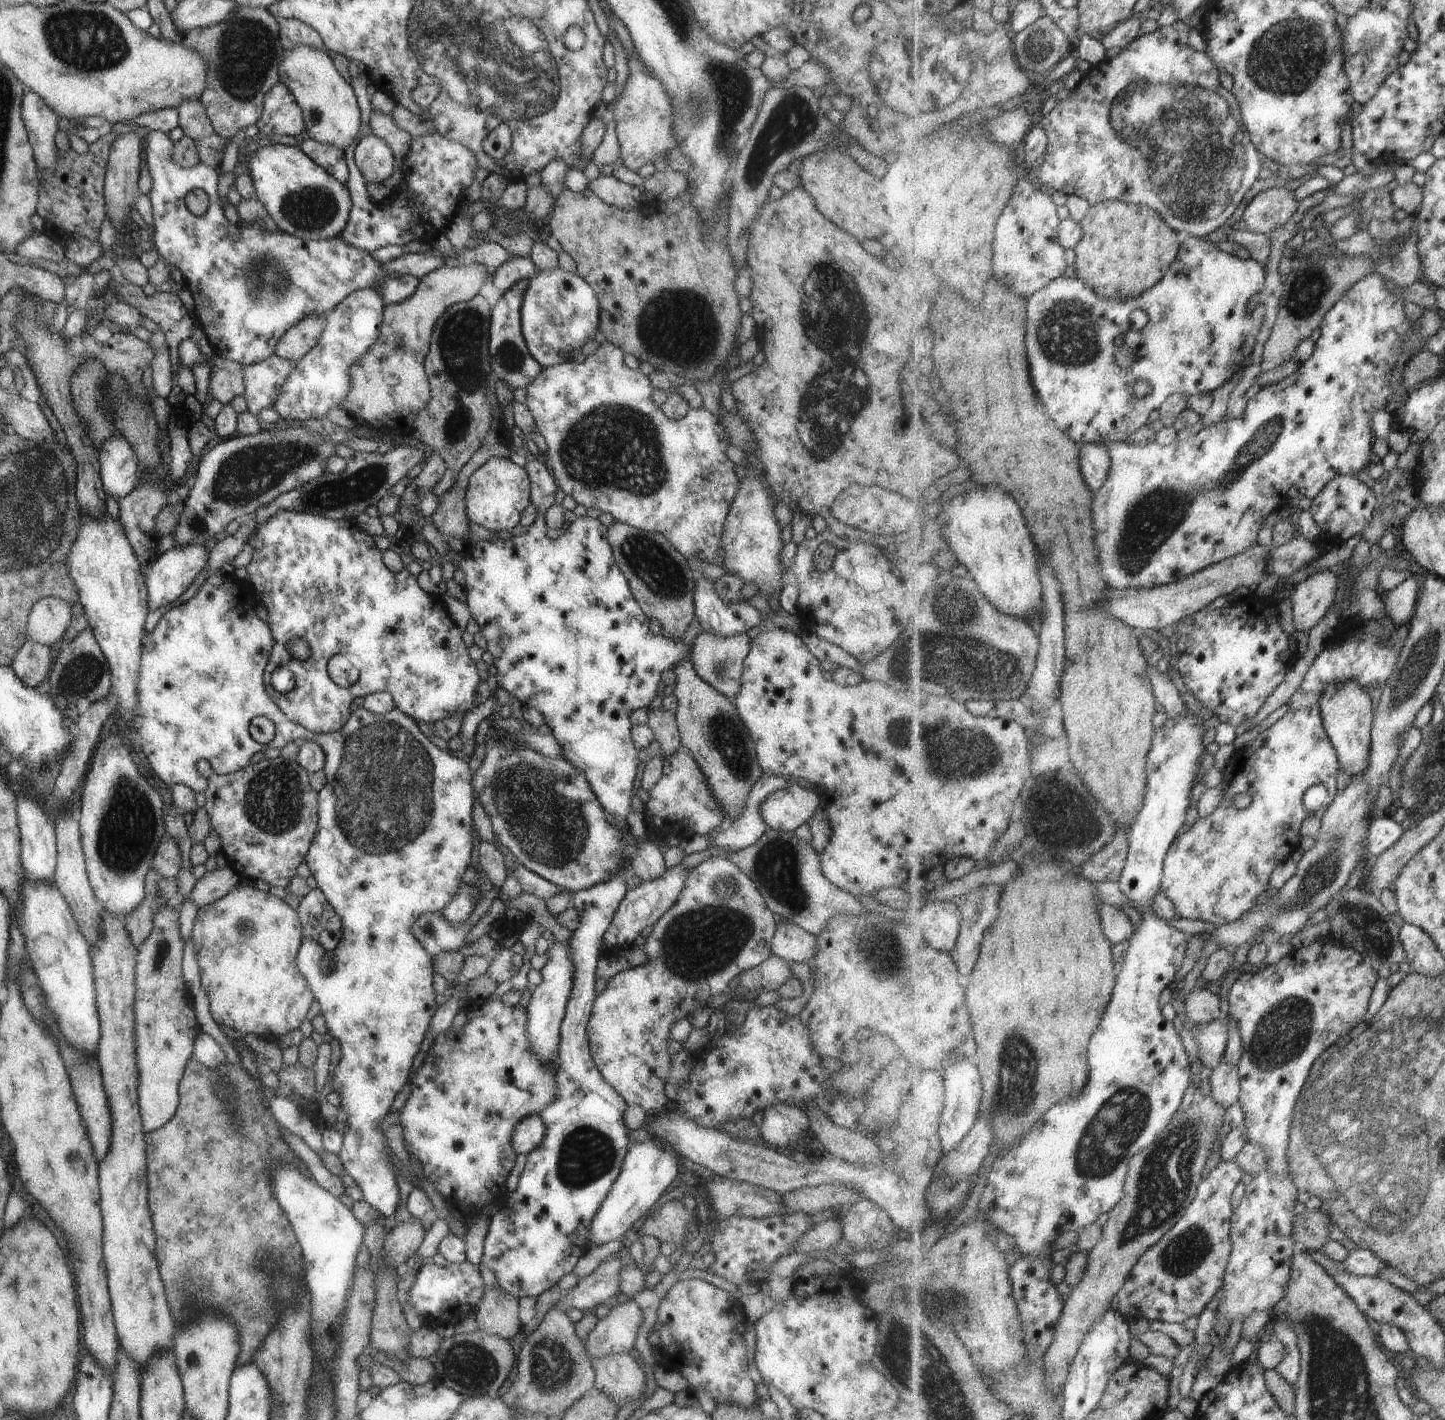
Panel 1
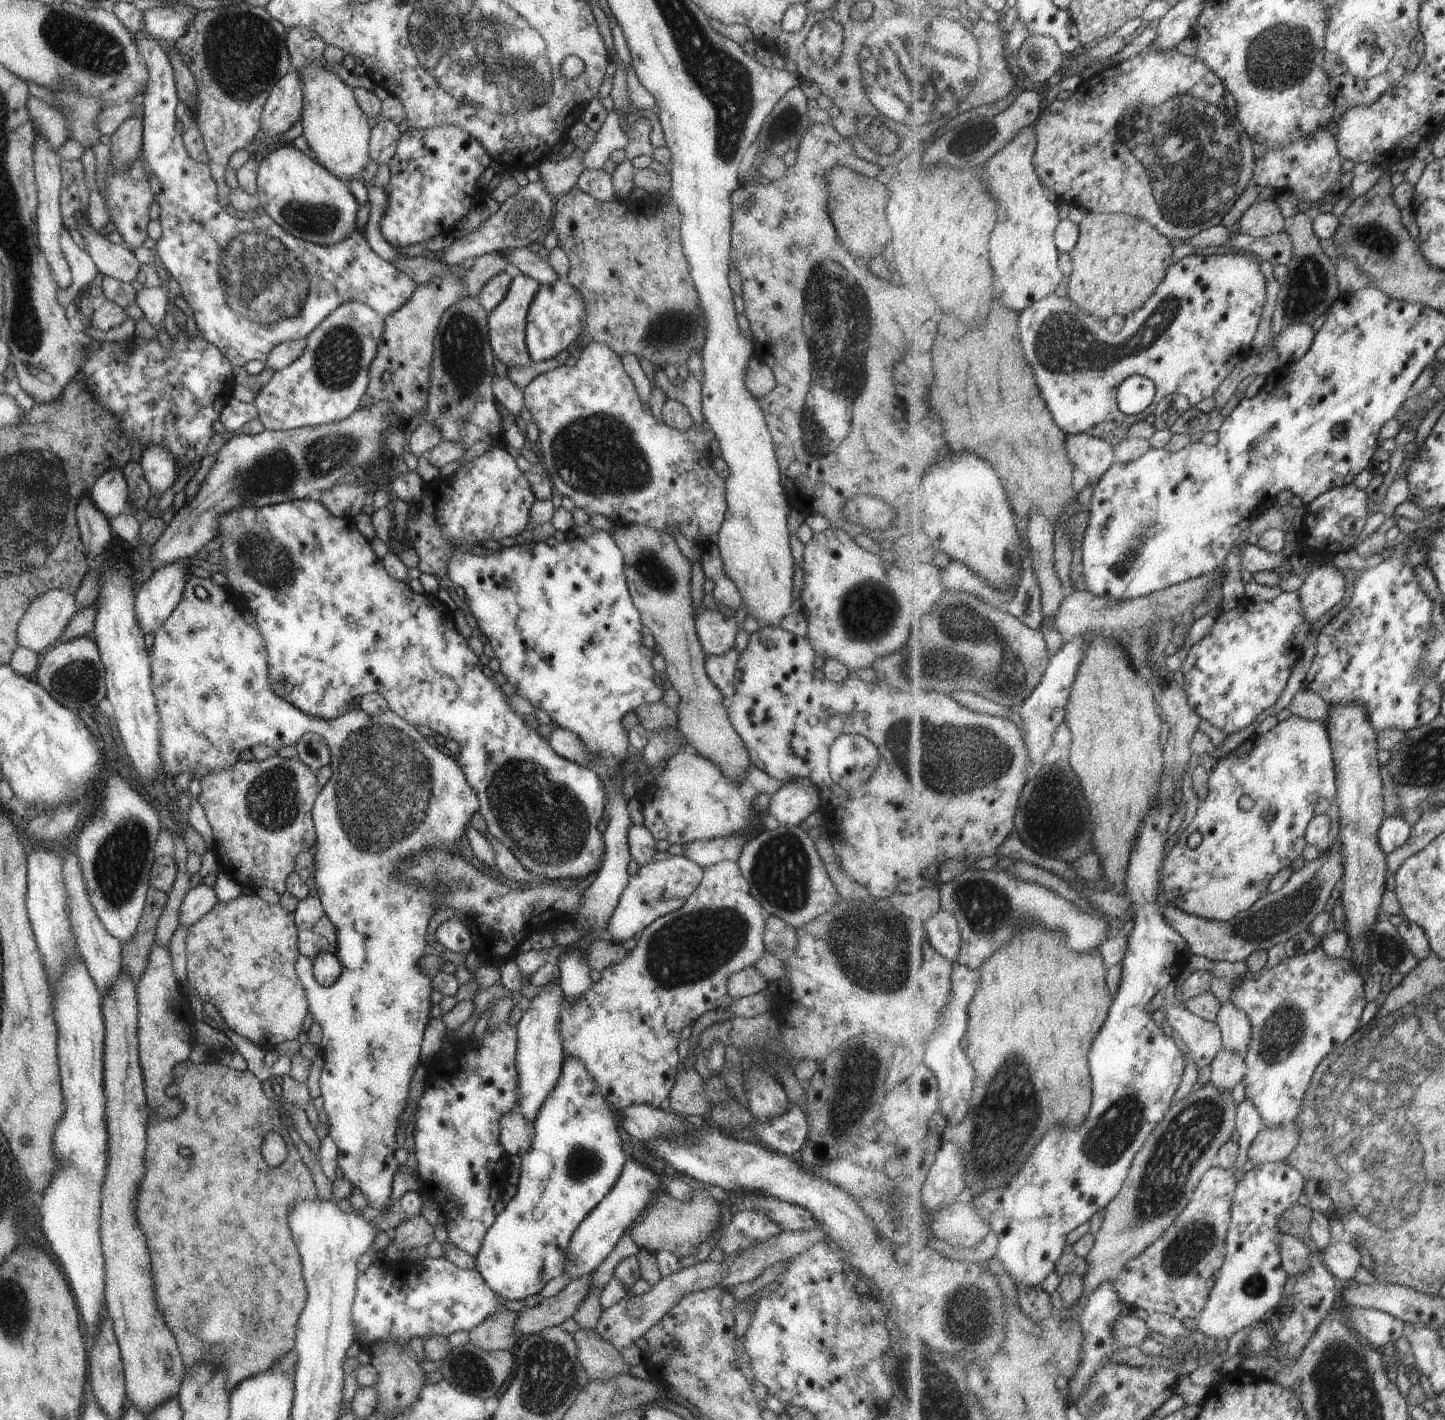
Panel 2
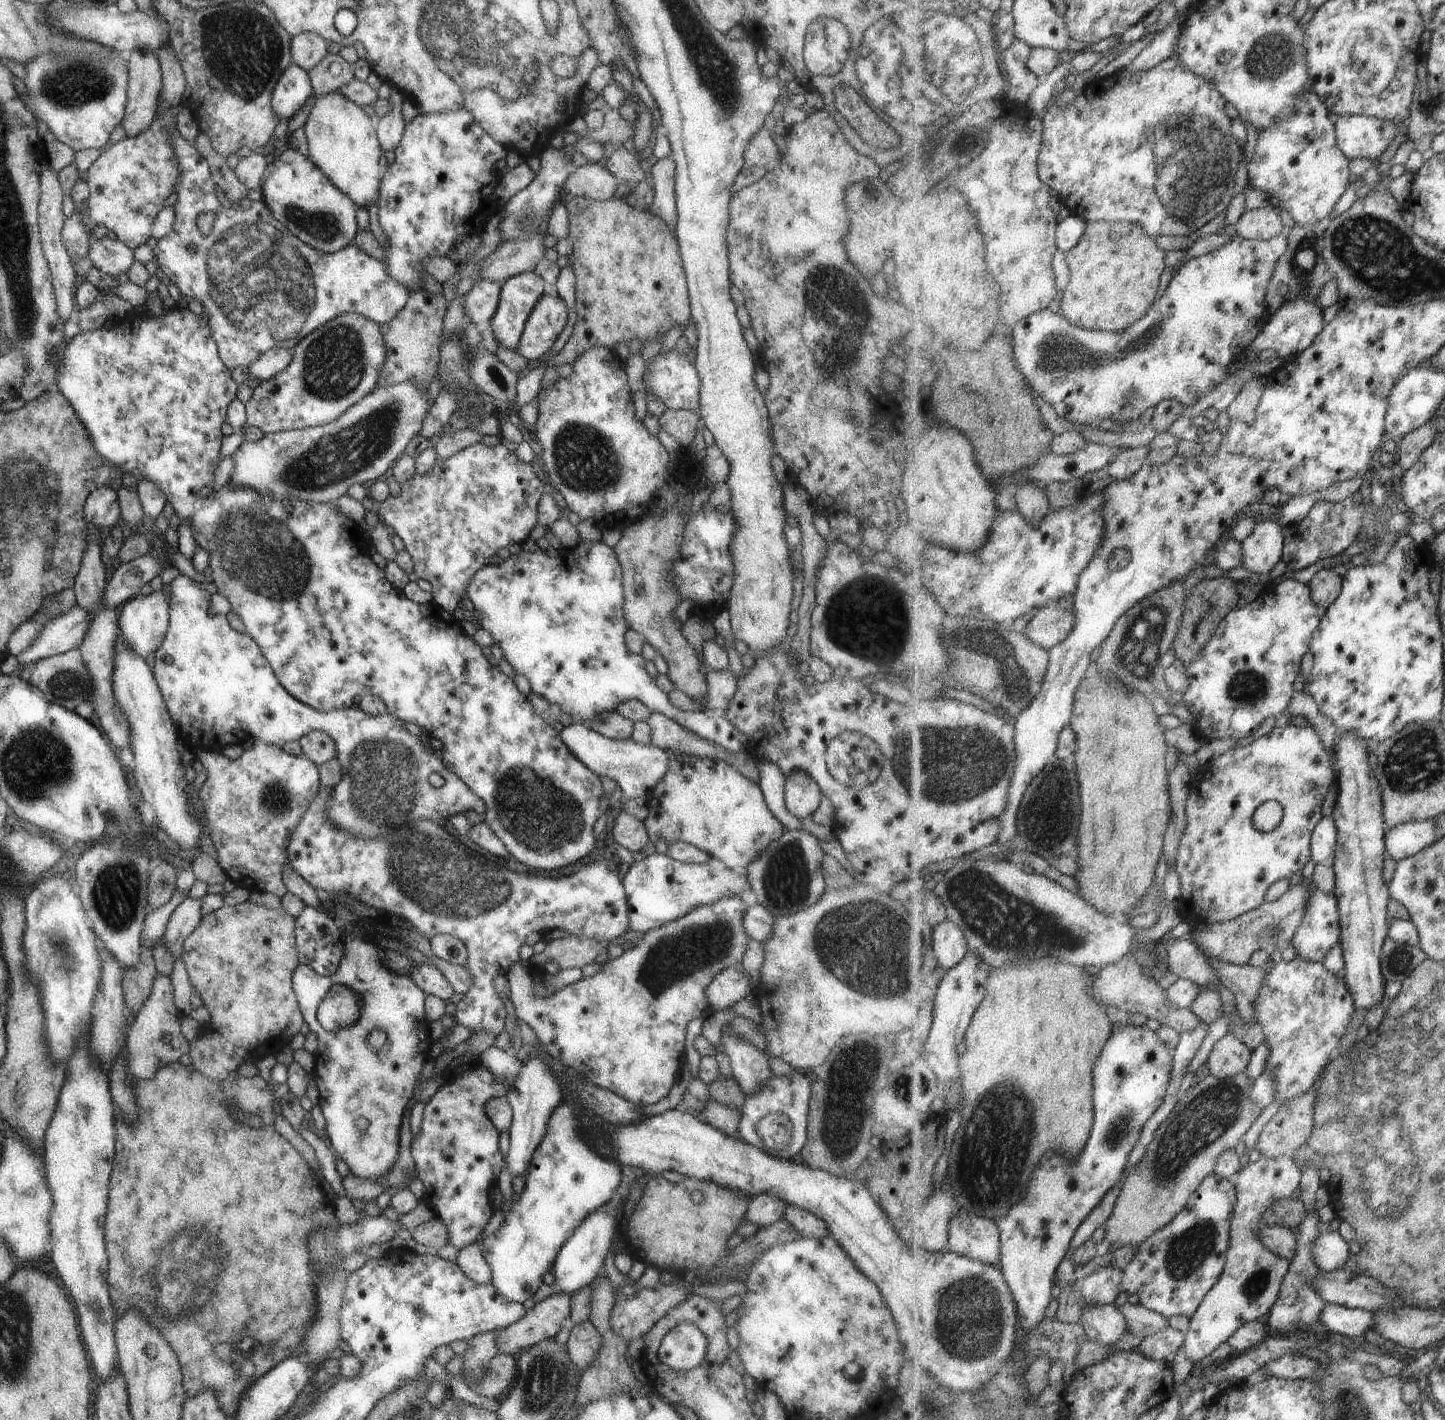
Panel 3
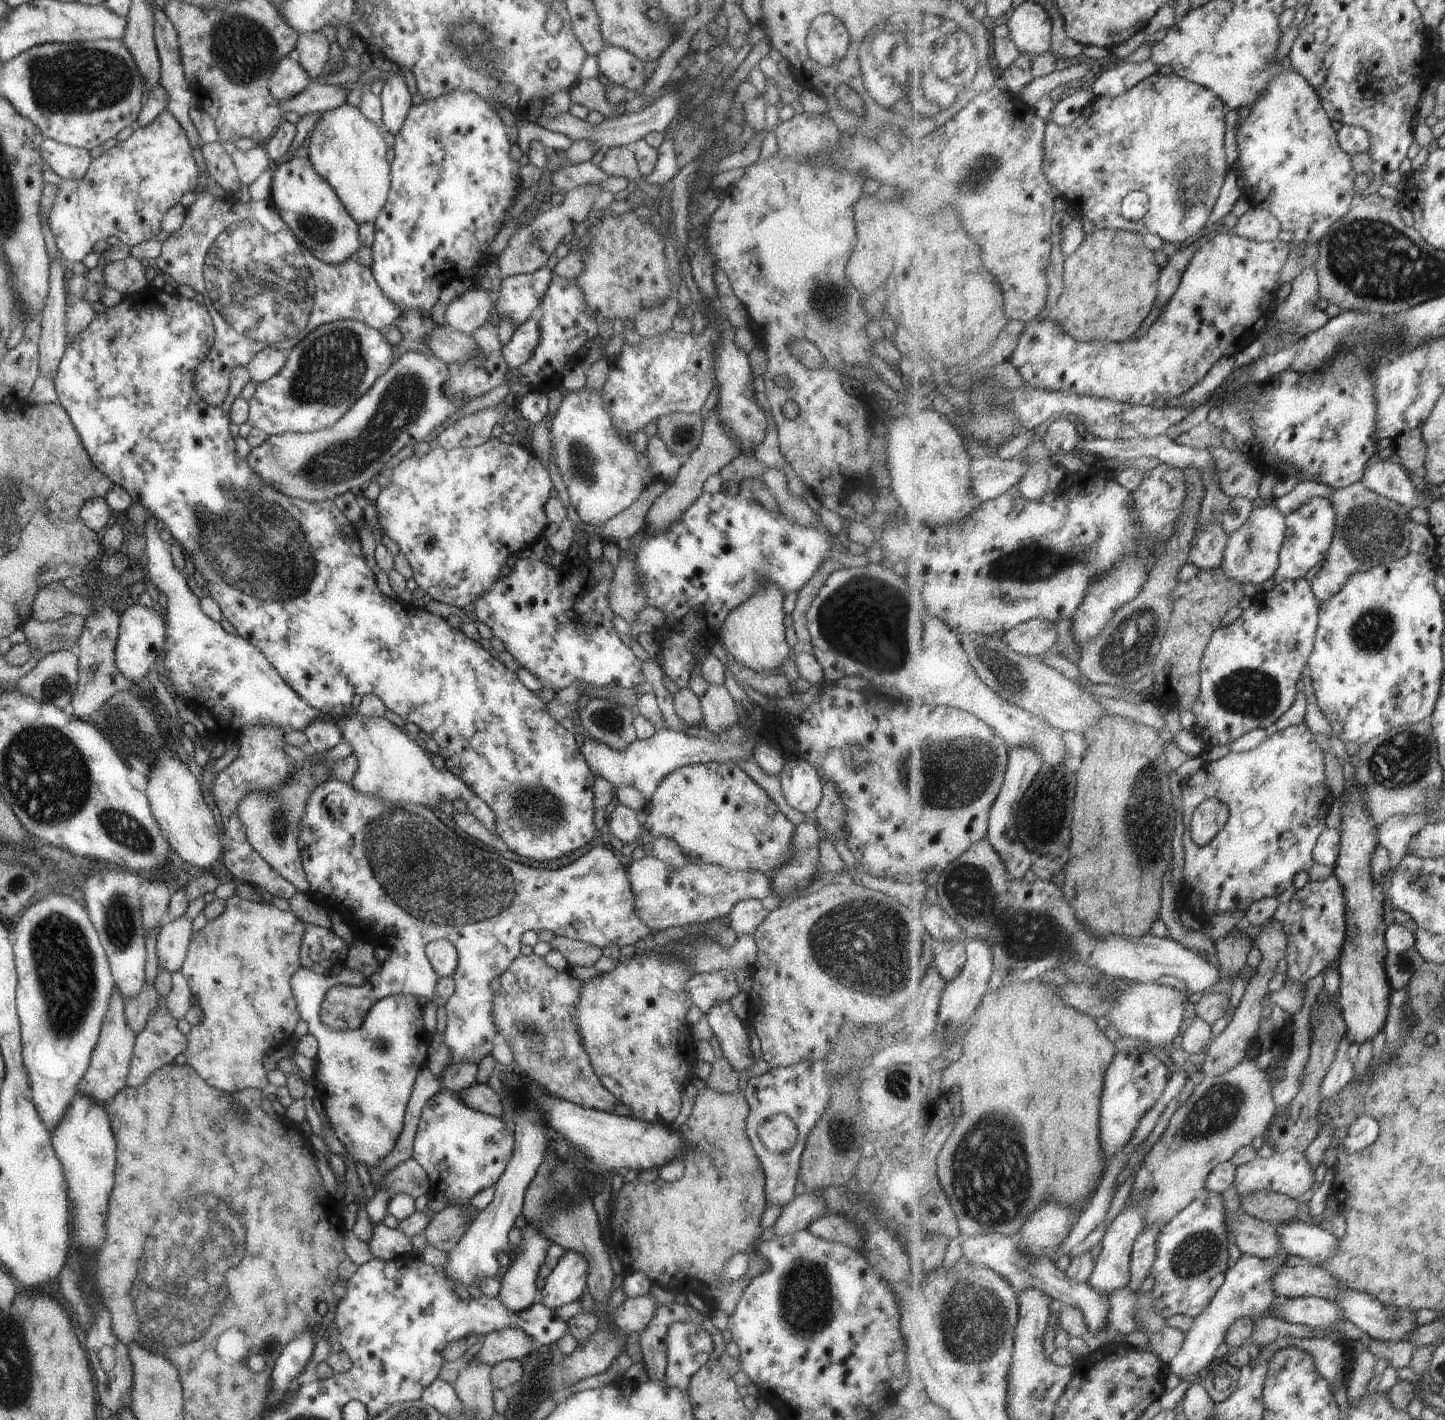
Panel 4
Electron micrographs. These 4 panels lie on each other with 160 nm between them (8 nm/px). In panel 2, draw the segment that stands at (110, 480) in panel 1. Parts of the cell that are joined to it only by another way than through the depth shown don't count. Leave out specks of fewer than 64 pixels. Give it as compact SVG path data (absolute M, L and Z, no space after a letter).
M109 467L98 476L89 490L95 508L106 518L128 510L127 485L121 469Z

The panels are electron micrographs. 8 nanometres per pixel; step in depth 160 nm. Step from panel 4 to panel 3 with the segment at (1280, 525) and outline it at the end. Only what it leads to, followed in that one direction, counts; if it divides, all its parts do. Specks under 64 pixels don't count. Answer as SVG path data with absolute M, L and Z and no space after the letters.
M1272 517L1268 521L1257 520L1252 535L1242 542L1244 546L1244 566L1257 574L1271 572L1282 556L1285 548L1284 532L1280 520Z

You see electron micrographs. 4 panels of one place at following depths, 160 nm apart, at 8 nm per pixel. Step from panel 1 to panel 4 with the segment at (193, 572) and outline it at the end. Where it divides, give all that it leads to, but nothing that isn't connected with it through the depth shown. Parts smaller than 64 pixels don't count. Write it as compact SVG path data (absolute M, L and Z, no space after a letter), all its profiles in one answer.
M131 605L118 615L118 637L114 648L114 665L132 683L145 679L145 674L154 666L164 643L164 620L153 608Z

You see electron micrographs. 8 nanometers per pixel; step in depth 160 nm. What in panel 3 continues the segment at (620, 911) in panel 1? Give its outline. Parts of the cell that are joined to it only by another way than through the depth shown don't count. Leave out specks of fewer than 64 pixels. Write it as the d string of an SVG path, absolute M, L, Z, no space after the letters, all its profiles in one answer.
M663 853L647 855L646 858L633 862L628 866L621 884L626 894L626 924L629 930L642 934L647 929L687 914L693 907L708 905L719 897L741 894L743 890L750 888L743 871L728 869L714 862L679 862Z

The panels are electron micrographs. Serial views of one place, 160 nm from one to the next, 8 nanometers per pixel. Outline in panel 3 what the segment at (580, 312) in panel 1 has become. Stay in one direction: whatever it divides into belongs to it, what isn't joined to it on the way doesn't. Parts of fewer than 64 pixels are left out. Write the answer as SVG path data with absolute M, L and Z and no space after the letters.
M541 295L528 314L516 352L527 361L549 353L567 322L567 306L559 295Z

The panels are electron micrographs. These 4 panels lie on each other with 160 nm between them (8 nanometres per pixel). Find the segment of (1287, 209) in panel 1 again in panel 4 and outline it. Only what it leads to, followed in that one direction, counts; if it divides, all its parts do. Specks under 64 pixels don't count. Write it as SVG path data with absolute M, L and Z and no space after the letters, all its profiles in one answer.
M1250 208L1240 217L1234 229L1236 235L1259 243L1278 240L1282 231L1277 218L1263 208Z

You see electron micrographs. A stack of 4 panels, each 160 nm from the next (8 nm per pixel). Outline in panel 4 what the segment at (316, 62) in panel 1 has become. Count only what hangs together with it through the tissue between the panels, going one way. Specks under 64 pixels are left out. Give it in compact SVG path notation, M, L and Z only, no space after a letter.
M344 103L321 113L310 135L308 160L315 173L331 186L355 223L374 224L379 210L385 205L391 184L390 166L385 160L387 146L381 129L361 116L357 107Z

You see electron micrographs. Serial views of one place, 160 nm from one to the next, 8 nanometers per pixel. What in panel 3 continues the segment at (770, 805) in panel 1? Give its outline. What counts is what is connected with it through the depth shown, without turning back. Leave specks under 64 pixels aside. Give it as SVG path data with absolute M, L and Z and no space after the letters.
M793 770L784 776L784 805L791 816L801 819L810 815L822 795L807 772Z

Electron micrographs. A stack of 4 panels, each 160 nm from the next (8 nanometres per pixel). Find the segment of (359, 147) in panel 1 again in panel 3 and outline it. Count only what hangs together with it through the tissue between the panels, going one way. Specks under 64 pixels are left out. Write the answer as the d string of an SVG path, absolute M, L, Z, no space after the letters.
M391 88L391 93L386 100L391 110L387 111L380 119L374 121L376 137L381 152L394 150L400 141L405 122L401 116L401 103L403 96L397 88Z

